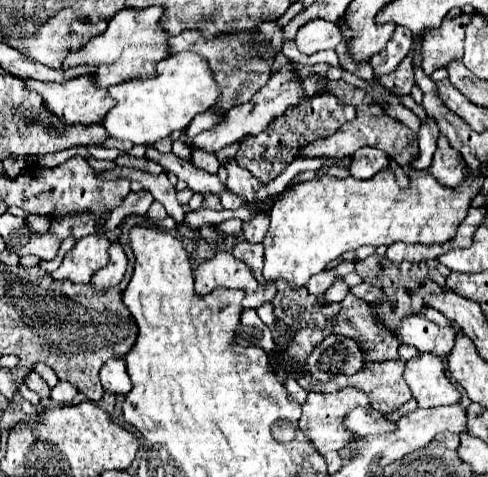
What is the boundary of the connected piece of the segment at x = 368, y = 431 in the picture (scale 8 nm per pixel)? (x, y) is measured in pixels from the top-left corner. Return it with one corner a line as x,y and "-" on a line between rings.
355,407
353,411
347,413
347,417
343,419
345,429
359,435
359,437
367,437
367,435
379,435
383,431
391,431
391,427
395,427
391,421
387,421
379,411
375,411
373,407
365,409
365,407

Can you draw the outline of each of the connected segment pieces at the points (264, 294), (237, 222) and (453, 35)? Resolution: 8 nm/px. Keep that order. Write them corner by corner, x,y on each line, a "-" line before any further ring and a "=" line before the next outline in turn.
229,251
213,253
195,269
195,289
201,295
213,291
215,287
243,289
247,293
247,297
243,299
245,309
257,309
259,305
271,301
277,291
275,283
265,283
265,287
259,285
247,263
237,259
=
227,219
227,221
219,223
217,229
223,231
223,233
229,233
229,235
241,235
243,233
243,227
241,225
243,225
241,219
=
445,17
437,29
425,29
421,35
421,69
431,75
437,67
445,67
451,59
463,57
465,25
471,17

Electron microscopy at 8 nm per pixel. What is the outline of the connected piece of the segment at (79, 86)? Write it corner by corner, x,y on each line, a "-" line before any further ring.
81,75
81,77
75,77
75,79
67,79
63,83
25,79
25,87
29,91
39,93
43,97
45,109
51,115
55,115
63,125
81,123
81,125
89,127
93,123
99,123
99,119
103,119
103,115
115,105
115,99
111,99
107,95
107,89
95,89
95,87
91,87
91,79
87,79
87,75

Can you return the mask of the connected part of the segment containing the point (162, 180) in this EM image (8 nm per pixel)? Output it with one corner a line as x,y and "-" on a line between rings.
115,167
115,169
107,169
107,171
99,171
97,173
99,179
129,179
129,181
139,181
145,189
149,189
149,193
163,203
163,207
167,209
167,213
177,221
183,223
185,211
179,205
179,201
175,199
175,187
169,183
167,173
159,173
159,175
151,175
139,169
129,169
129,167

